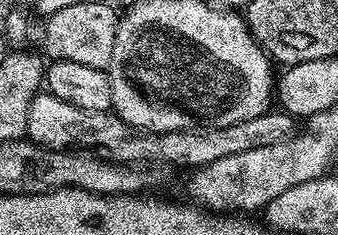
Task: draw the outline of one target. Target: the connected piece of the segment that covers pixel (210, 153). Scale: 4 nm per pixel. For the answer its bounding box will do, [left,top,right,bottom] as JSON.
[27,91,295,167]

